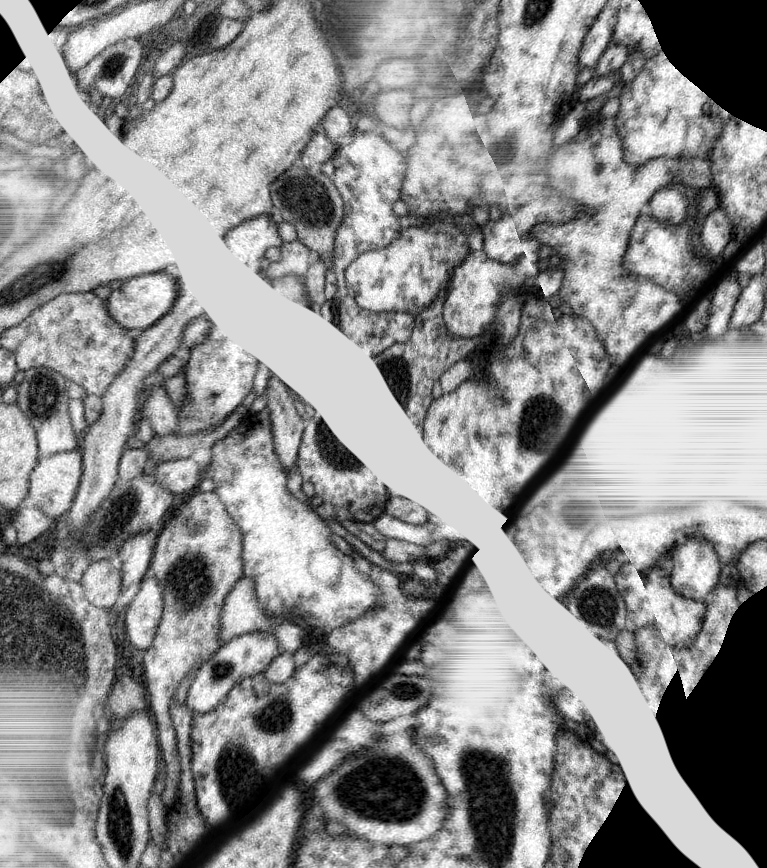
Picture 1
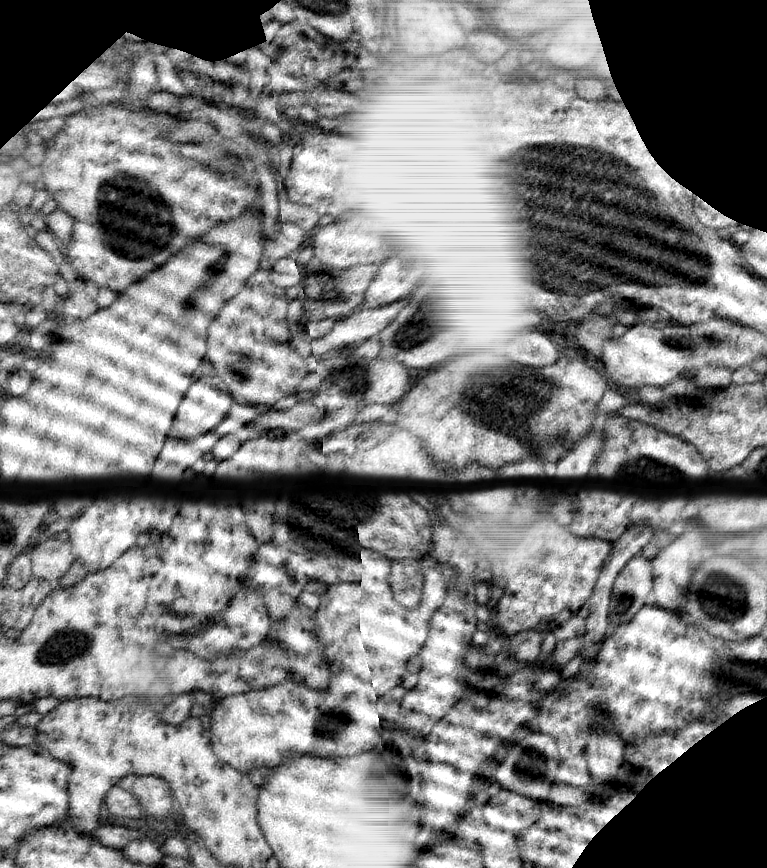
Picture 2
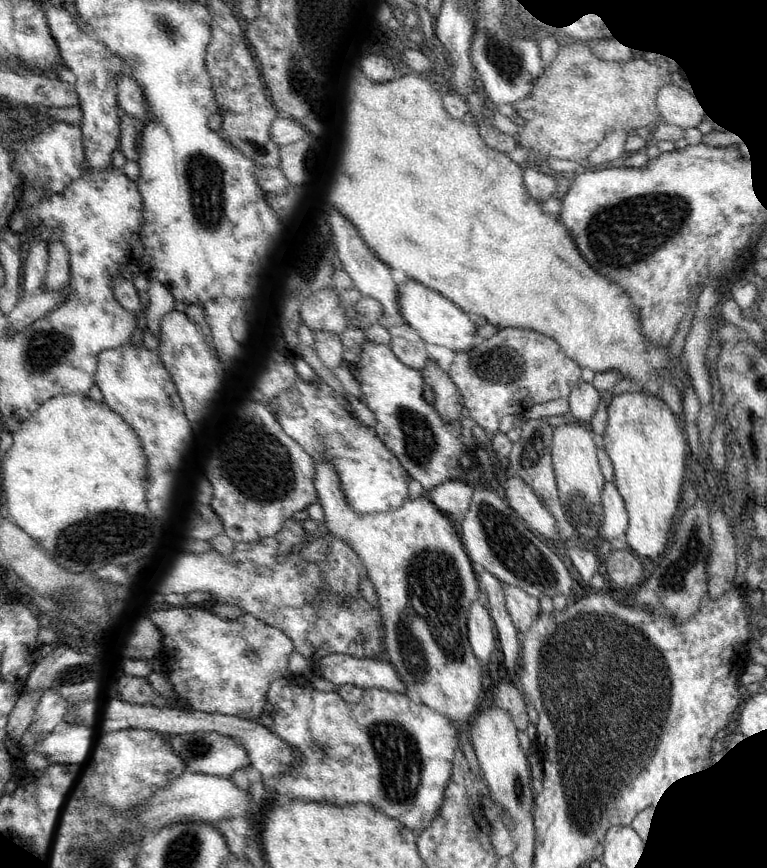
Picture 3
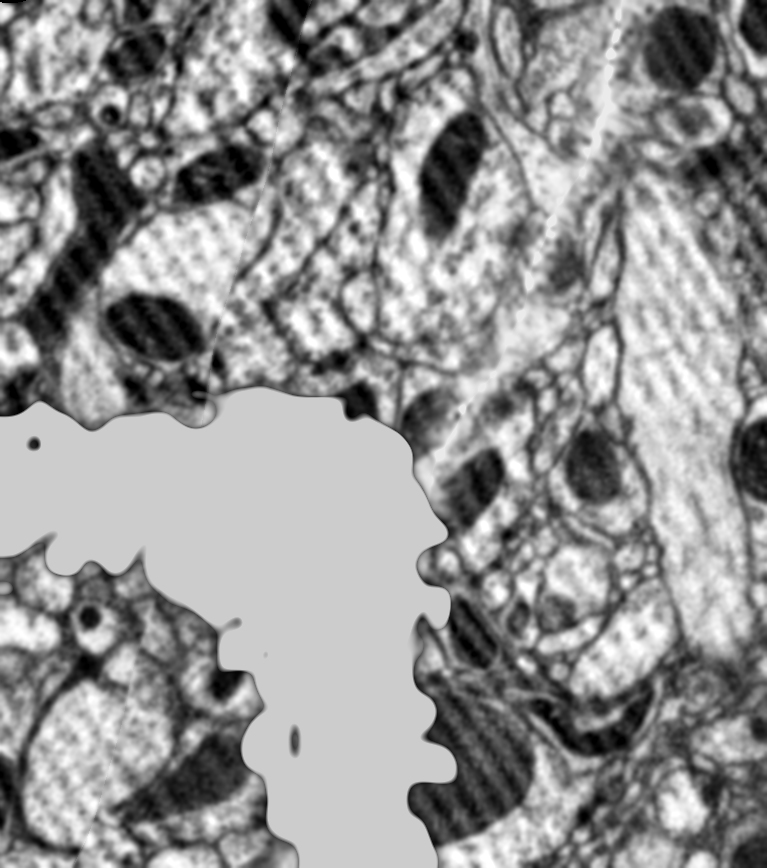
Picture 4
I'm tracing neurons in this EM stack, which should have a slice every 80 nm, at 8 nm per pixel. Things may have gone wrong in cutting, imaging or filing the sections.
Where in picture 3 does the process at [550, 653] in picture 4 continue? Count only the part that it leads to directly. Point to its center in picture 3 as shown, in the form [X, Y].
[614, 508]

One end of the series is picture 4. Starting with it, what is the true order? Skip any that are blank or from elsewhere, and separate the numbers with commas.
4, 3, 2, 1

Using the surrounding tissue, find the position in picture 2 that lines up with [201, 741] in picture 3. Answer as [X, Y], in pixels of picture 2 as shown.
[621, 589]

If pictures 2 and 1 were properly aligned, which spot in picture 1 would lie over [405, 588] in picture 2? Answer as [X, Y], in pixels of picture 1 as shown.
[415, 510]

